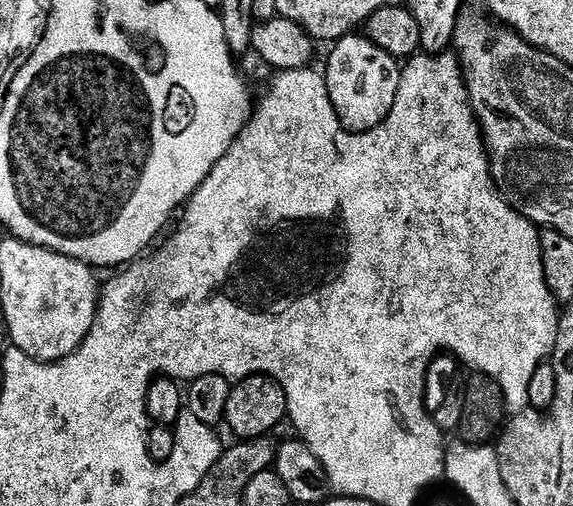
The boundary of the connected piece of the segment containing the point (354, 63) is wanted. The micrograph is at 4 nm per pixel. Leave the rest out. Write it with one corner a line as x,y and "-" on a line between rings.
358,32
339,38
329,47
330,59
326,62
324,77
326,94
339,122
355,135
374,130
388,116
394,103
400,66
388,52

